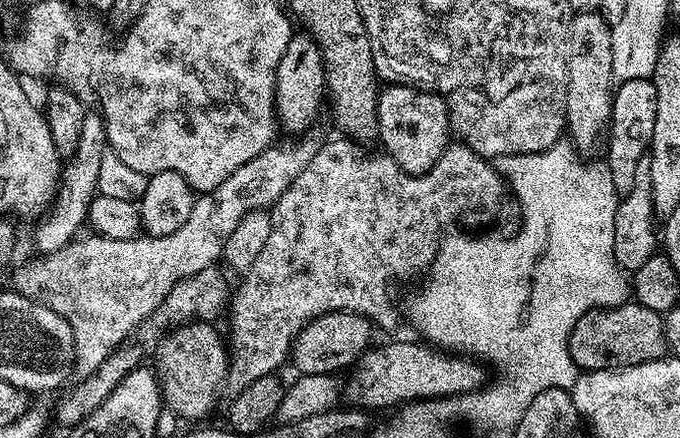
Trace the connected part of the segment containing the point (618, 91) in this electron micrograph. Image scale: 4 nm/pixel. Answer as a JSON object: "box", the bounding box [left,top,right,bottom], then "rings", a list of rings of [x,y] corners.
{"box":[606,78,656,194],"rings":[[[634,78],[630,82],[619,85],[615,89],[612,97],[612,114],[610,121],[610,134],[612,137],[608,140],[608,157],[606,163],[608,169],[612,172],[612,181],[616,187],[617,193],[623,194],[634,186],[634,174],[638,162],[645,159],[646,153],[649,151],[652,135],[654,134],[654,114],[656,113],[656,91],[651,80],[643,80],[642,78]]]}

